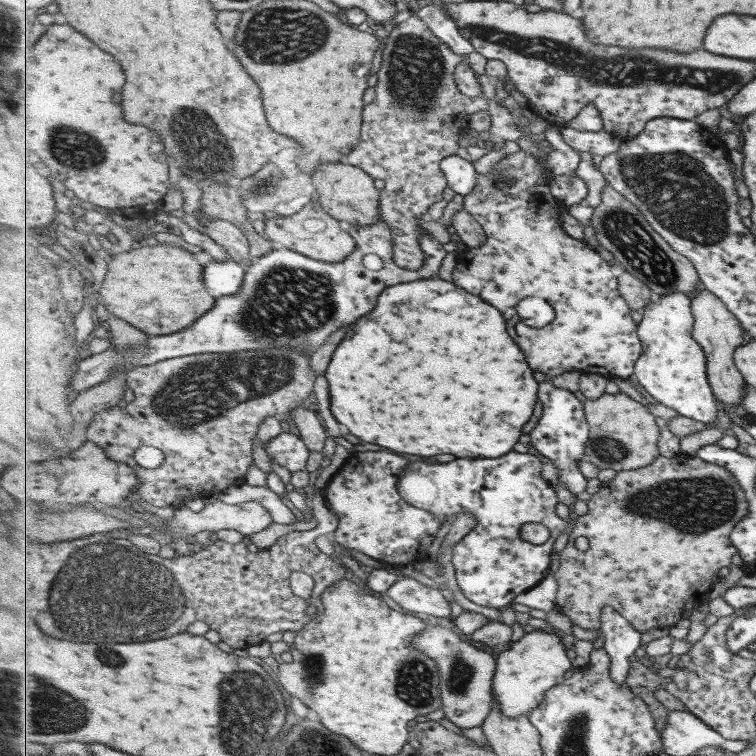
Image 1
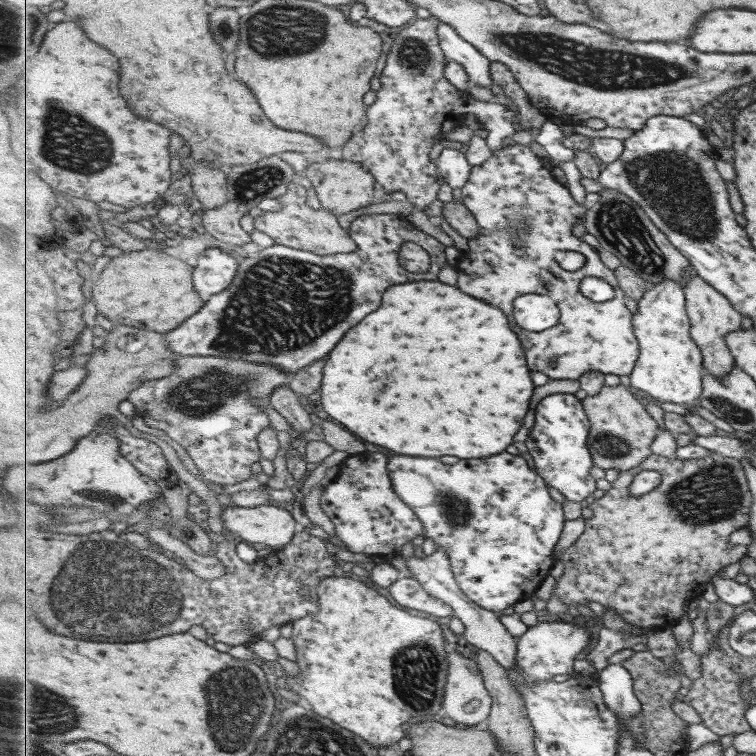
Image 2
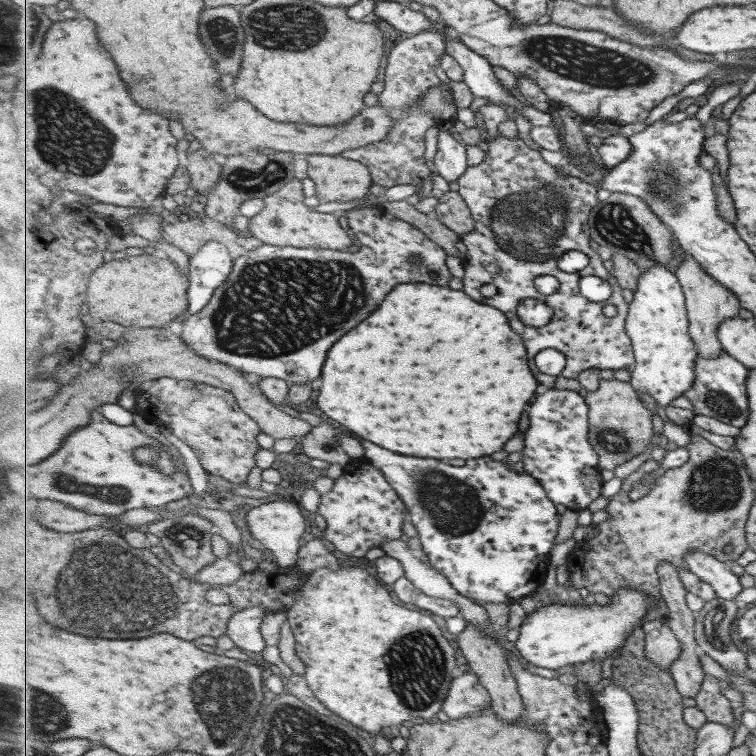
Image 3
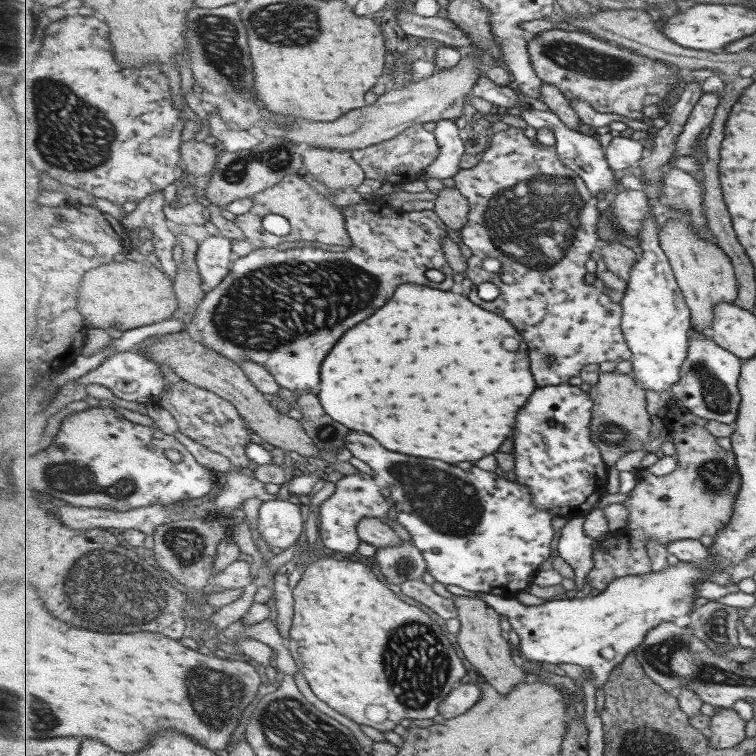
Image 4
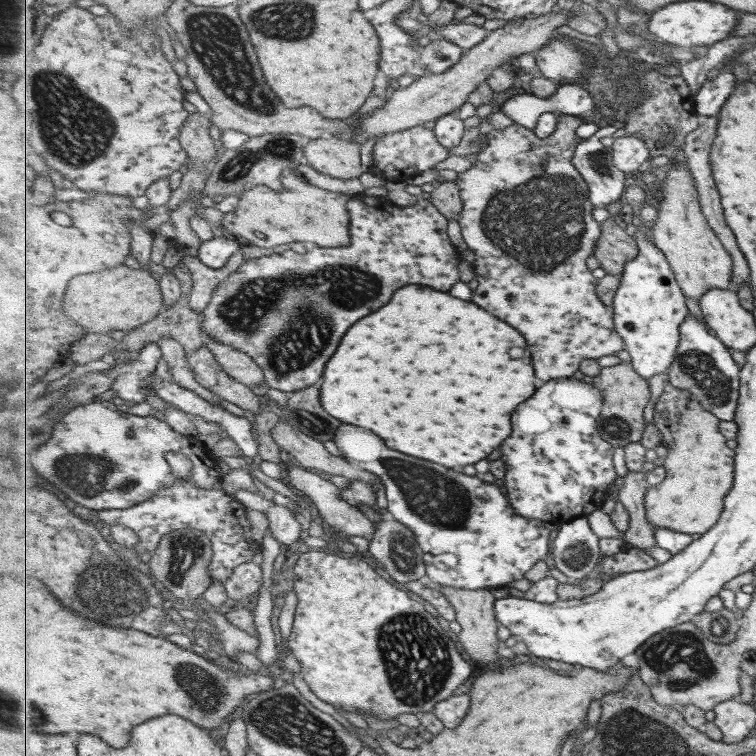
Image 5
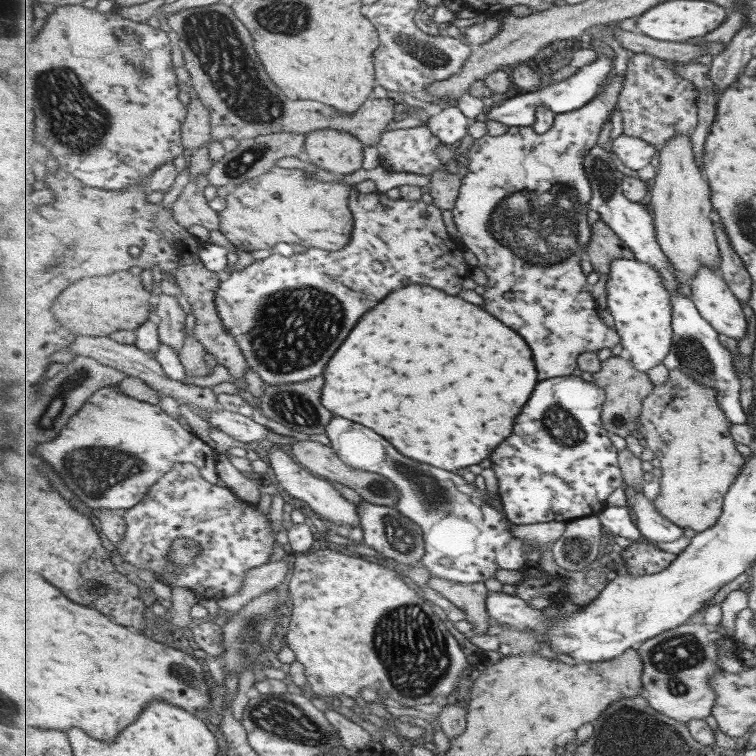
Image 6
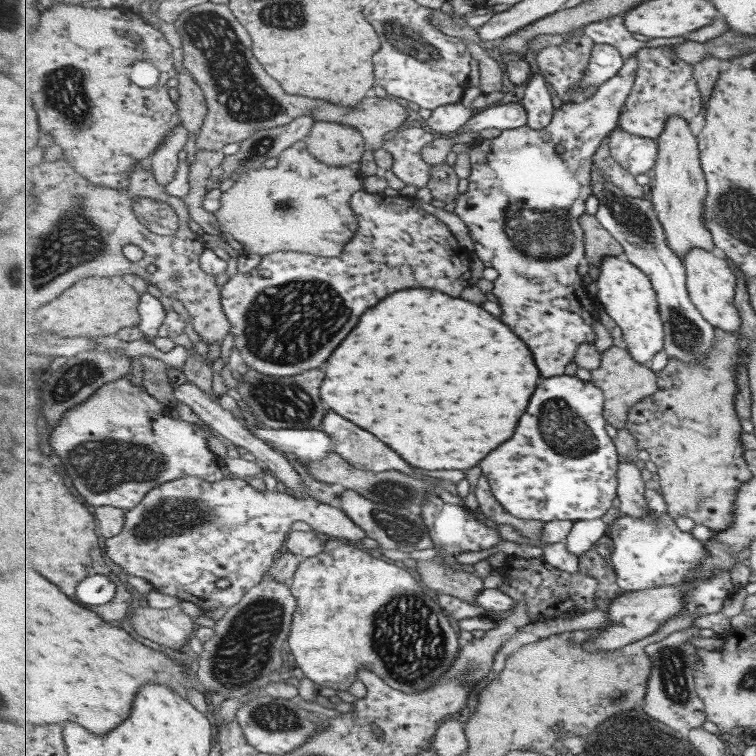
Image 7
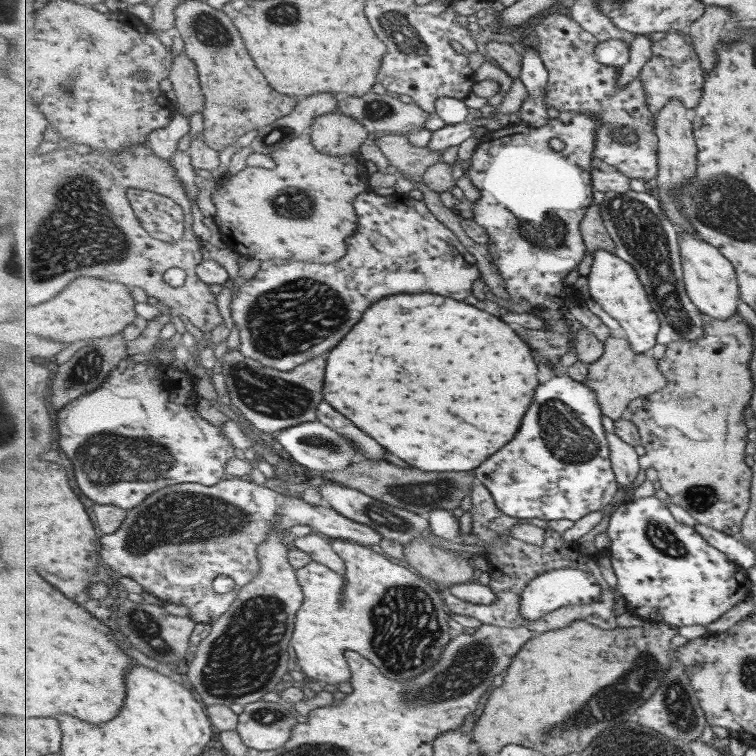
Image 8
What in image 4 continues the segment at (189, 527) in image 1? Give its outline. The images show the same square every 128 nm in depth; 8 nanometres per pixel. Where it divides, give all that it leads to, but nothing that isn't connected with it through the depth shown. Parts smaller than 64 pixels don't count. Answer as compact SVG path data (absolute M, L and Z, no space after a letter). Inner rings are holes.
M291 500L265 501L258 511L257 530L270 546L287 550L304 536L303 512Z

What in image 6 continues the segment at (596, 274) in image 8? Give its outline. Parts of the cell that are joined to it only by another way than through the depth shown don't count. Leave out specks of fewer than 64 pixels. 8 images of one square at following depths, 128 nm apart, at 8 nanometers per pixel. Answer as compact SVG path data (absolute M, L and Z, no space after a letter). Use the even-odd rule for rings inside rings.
M637 259L614 261L606 292L608 310L629 359L643 372L664 364L674 345L674 303L659 269Z

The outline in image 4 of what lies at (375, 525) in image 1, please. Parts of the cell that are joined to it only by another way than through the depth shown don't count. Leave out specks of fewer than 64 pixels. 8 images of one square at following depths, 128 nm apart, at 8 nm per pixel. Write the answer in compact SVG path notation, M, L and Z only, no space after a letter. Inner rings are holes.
M351 470L345 471L345 475L335 482L335 492L325 499L318 509L319 536L325 551L355 554L363 541L358 535L358 524L364 517L381 520L393 517L392 501L388 496L383 496L381 485L377 478L368 476L365 472Z

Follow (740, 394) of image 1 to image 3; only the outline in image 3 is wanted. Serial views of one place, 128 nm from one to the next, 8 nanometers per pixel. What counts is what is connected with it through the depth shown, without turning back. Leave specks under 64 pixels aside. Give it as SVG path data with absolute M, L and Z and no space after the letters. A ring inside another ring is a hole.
M685 250L682 251L683 256L680 255L680 258L685 260L675 270L675 274L678 275L679 282L682 283L686 294L686 307L690 315L690 336L698 346L698 354L701 358L719 358L723 352L726 352L718 337L719 328L727 320L740 316L742 312L741 300L733 290L729 290L717 278L707 274L707 270L703 269L689 253Z

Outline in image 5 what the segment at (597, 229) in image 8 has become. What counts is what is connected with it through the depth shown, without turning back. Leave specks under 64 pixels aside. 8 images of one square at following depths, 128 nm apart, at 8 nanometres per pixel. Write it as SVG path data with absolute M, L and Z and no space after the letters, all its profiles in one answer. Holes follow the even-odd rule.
M610 222L602 223L602 235L594 256L607 274L621 276L626 265L638 258L639 254L640 248L635 236L629 236L623 228Z

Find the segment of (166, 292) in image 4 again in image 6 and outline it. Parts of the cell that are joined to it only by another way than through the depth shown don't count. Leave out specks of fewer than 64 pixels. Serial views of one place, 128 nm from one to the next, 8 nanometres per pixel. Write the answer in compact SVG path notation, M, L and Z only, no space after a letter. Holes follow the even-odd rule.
M117 272L111 276L105 276L103 280L99 278L83 278L75 284L71 284L61 296L58 296L57 302L54 302L53 312L47 312L47 315L53 315L57 318L60 325L77 336L108 337L109 334L118 330L129 330L136 332L142 325L145 325L155 311L156 297L143 286L143 280L140 275L131 274L131 272Z

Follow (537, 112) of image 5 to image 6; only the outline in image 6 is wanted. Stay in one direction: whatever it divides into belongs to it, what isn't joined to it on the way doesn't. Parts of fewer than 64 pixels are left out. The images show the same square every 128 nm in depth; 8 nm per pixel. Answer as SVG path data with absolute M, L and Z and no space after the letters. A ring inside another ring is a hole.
M597 52L597 58L593 62L581 67L564 81L549 85L537 92L514 91L508 99L502 99L500 105L493 105L487 110L484 122L492 119L509 128L513 126L532 127L537 120L537 108L541 108L541 106L553 109L556 114L582 109L599 94L600 86L610 72L612 74L615 72L612 59Z

